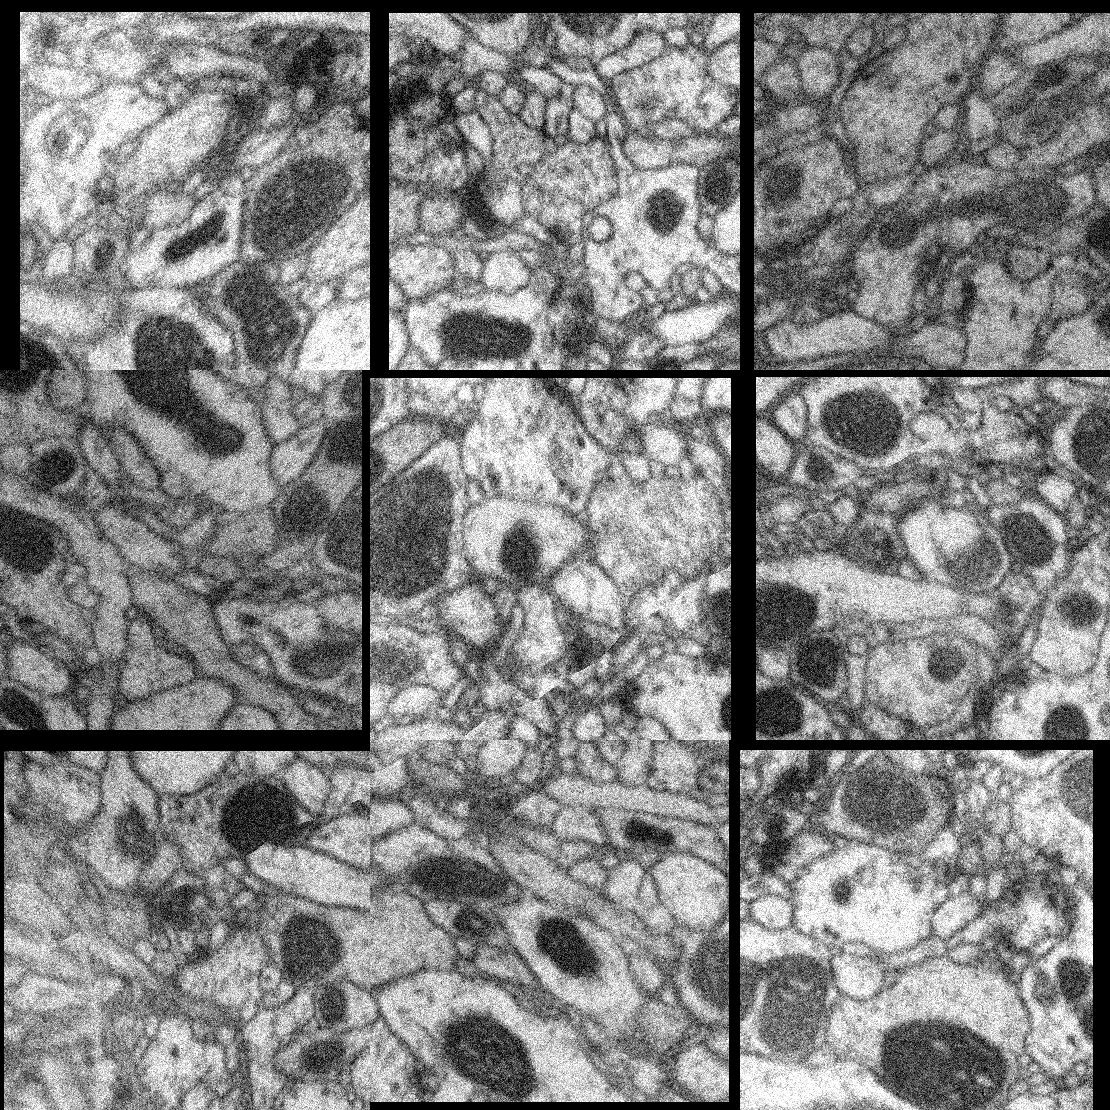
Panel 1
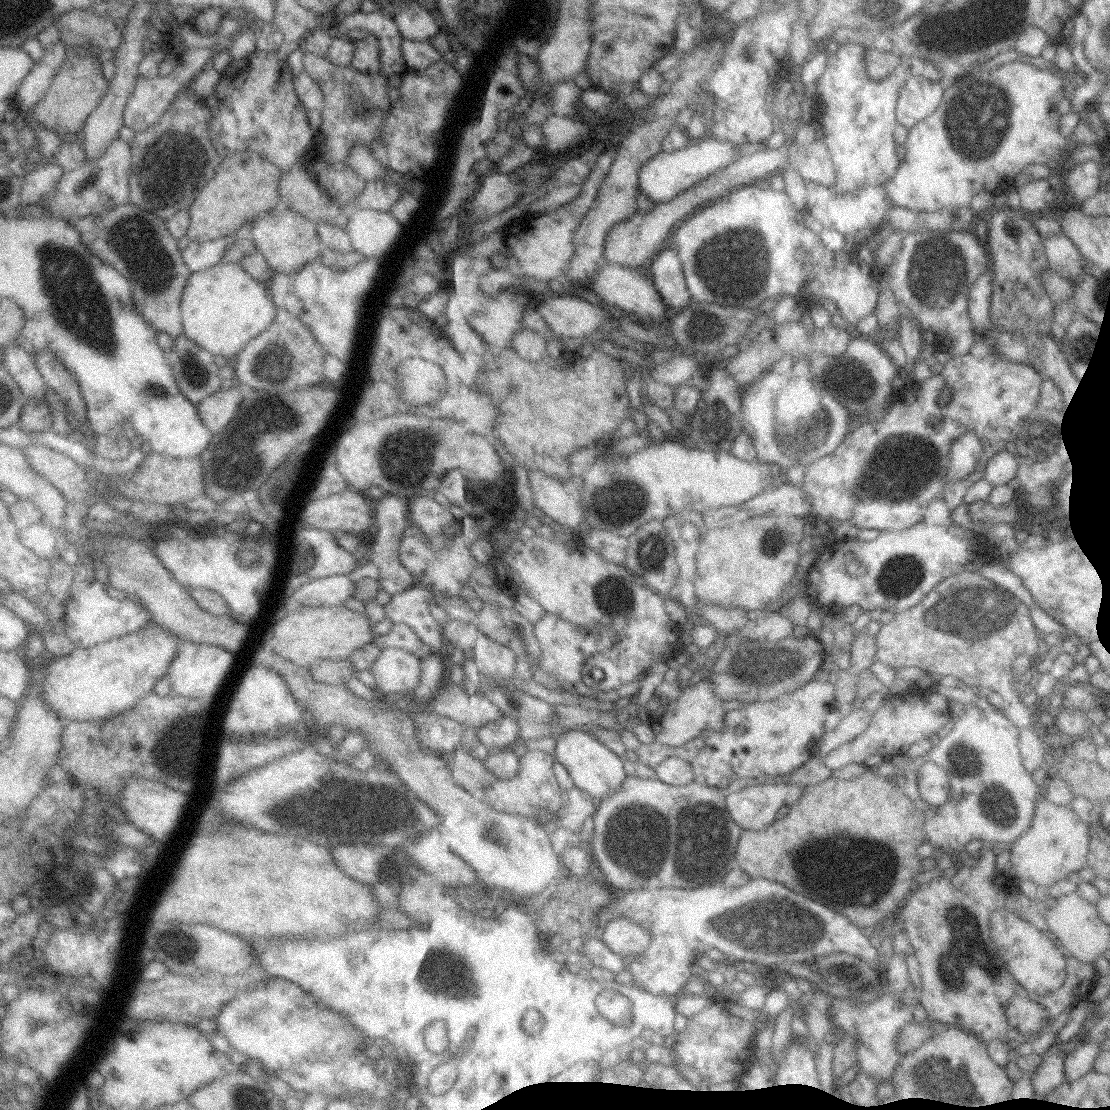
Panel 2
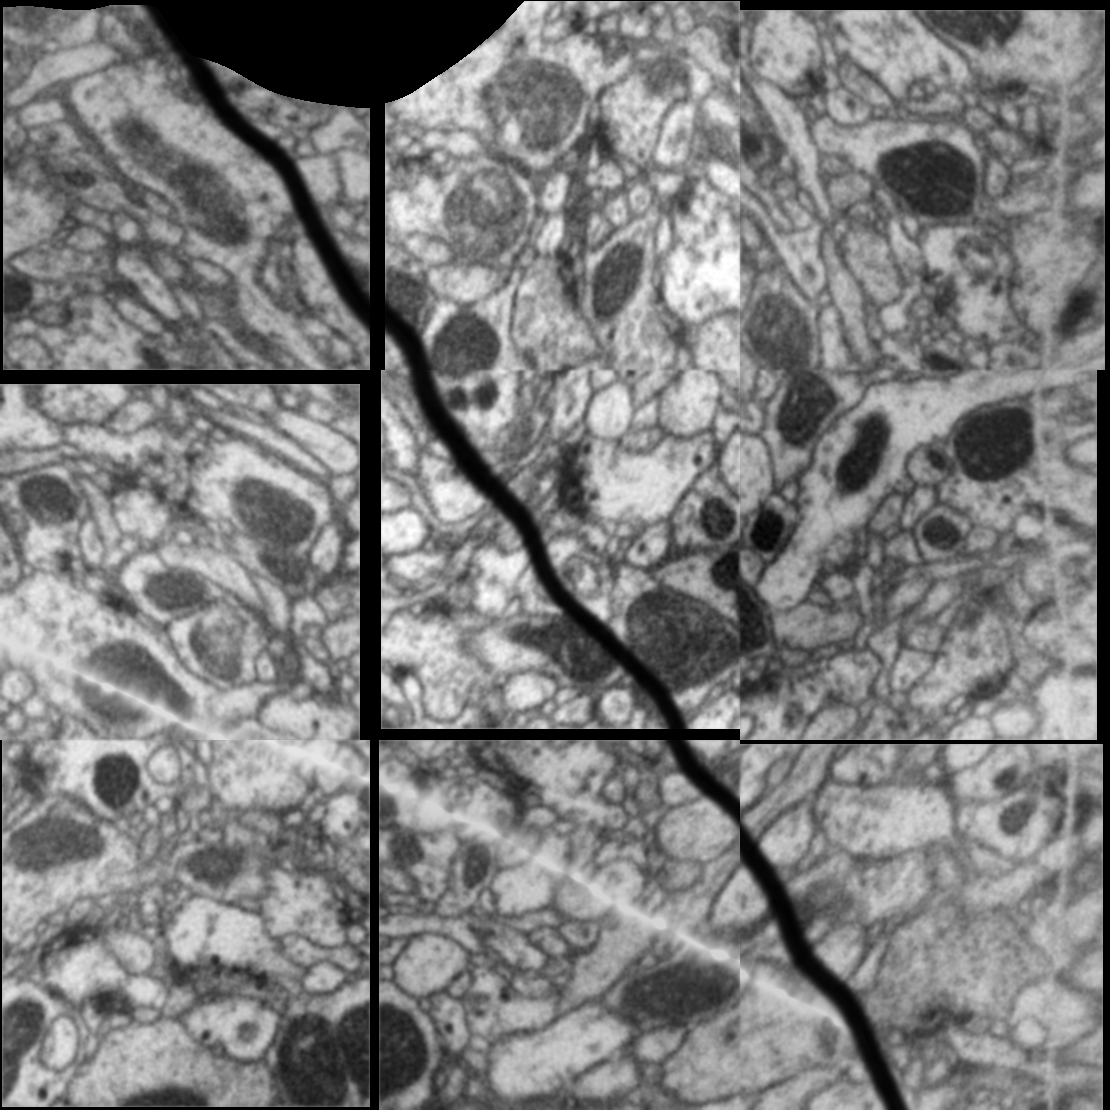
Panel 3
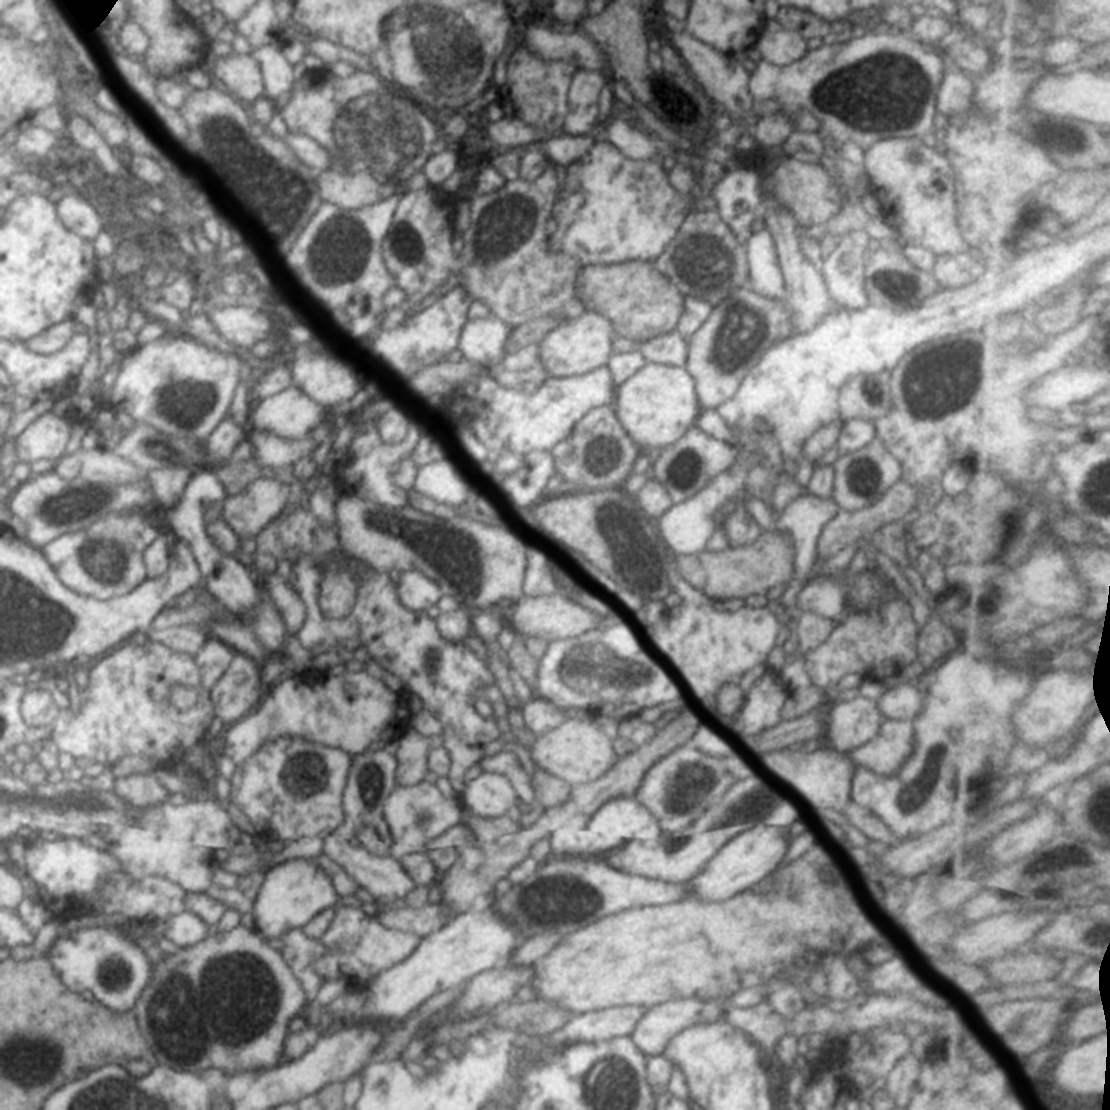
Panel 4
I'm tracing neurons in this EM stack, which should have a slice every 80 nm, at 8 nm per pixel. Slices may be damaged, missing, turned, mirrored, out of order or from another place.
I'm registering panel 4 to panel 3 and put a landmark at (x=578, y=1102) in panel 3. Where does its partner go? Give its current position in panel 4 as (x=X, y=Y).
(x=433, y=1025)

